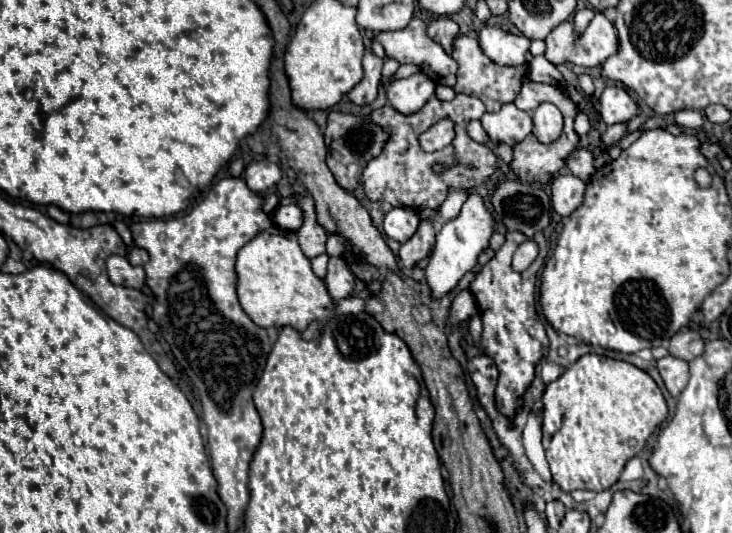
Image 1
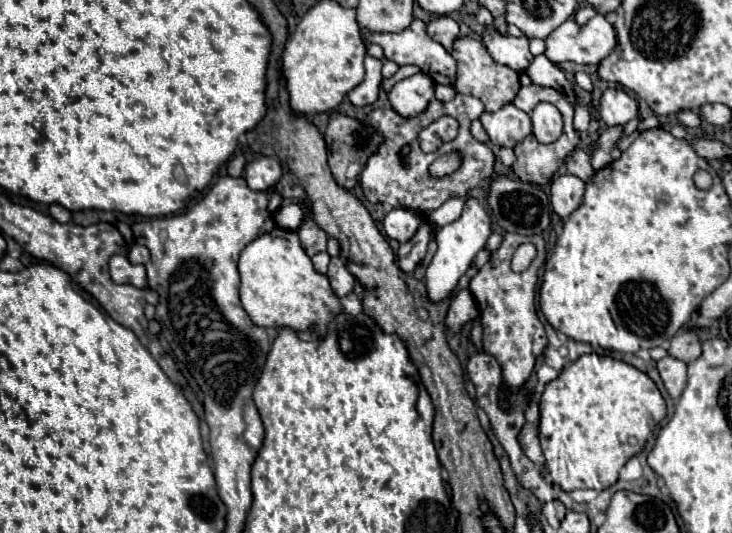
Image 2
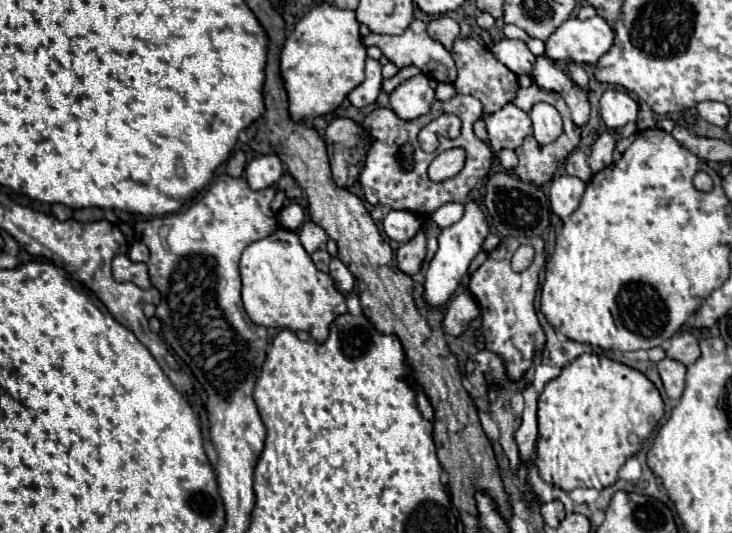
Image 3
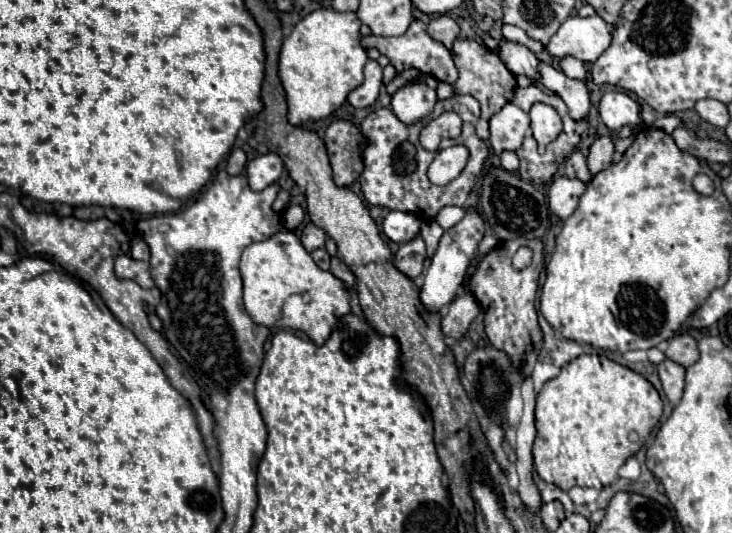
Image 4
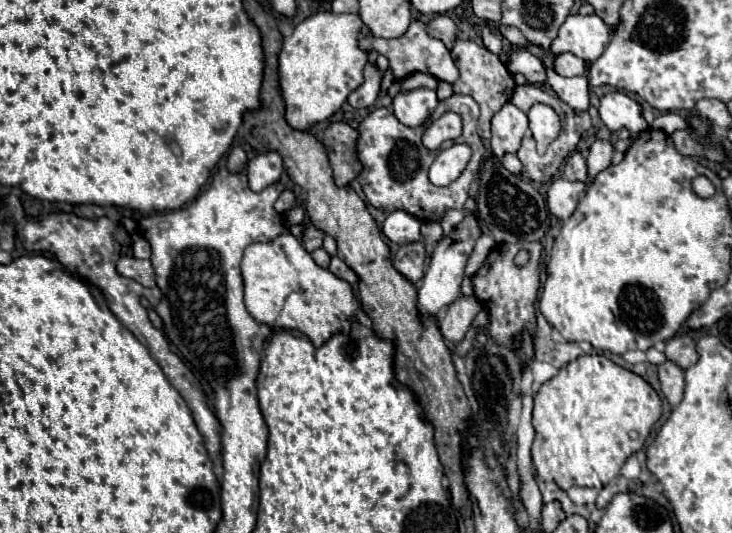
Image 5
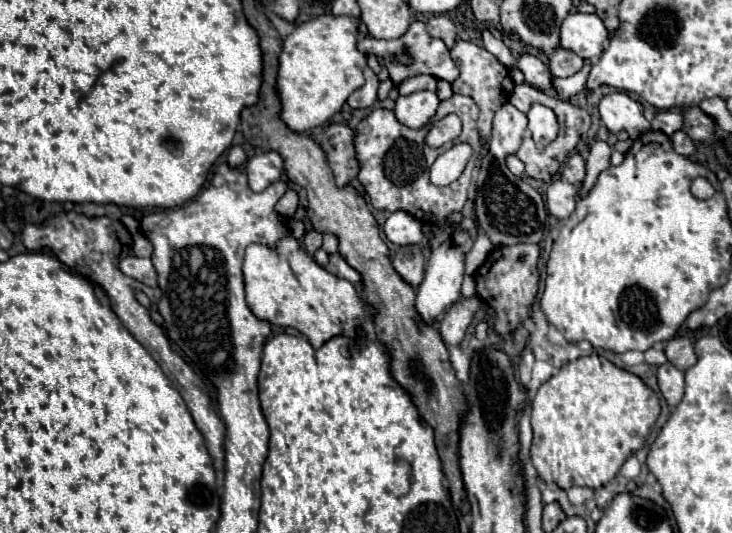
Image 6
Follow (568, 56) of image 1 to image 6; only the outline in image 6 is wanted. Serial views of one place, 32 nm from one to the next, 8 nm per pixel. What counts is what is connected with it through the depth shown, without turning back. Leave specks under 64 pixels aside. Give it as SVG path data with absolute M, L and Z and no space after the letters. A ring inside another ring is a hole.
M568 14L560 28L558 48L572 50L580 58L594 60L602 54L608 42L608 30L596 14Z

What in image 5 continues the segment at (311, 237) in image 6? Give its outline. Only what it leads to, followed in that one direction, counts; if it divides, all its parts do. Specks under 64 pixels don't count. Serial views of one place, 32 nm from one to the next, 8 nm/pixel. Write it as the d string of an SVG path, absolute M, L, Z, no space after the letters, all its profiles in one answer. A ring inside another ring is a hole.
M308 226L308 228L304 228L304 232L302 232L302 244L304 244L304 248L306 248L308 252L314 252L316 248L322 246L324 236L326 236L326 234L324 234L322 230L318 230L318 228L314 228L314 226Z

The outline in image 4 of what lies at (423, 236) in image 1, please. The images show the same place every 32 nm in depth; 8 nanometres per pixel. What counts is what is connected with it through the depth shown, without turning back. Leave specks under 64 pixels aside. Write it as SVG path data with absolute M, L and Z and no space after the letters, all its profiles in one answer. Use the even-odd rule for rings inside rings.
M416 236L414 240L400 244L396 256L394 256L394 266L404 272L410 278L420 276L422 266L424 266L424 258L426 258L426 246L422 236Z

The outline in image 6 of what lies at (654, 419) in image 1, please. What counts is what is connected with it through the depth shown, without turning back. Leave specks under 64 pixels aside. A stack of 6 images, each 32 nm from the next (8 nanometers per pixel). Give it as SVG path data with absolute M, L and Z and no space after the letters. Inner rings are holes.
M590 354L560 368L556 376L544 382L532 400L532 428L534 442L530 450L530 460L544 482L554 482L562 490L572 486L602 488L610 482L624 460L644 446L646 434L660 416L660 400L654 390L650 390L636 374L614 366L610 360Z

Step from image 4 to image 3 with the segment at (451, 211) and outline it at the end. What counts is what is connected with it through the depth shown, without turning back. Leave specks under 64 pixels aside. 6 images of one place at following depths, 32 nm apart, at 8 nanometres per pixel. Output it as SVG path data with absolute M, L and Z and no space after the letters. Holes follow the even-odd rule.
M448 202L448 204L440 206L434 214L430 214L430 220L436 222L440 228L446 228L448 224L454 224L456 220L460 220L462 214L464 214L462 202Z

